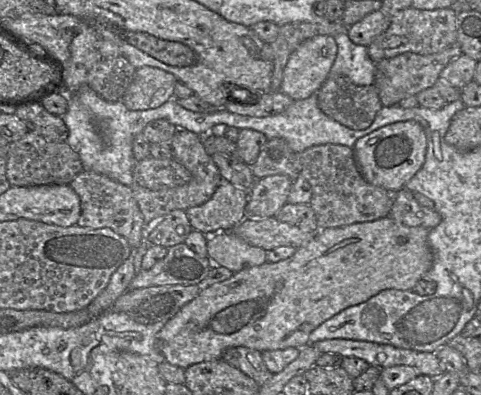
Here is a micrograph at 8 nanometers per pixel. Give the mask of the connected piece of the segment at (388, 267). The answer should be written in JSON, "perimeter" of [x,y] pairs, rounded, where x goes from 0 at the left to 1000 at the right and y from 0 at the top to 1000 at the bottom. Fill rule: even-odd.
{"perimeter":[[[809,547],[771,562],[738,565],[701,577],[665,580],[655,590],[644,613],[615,630],[613,641],[593,658],[574,666],[551,663],[538,673],[511,678],[484,691],[476,706],[464,714],[432,727],[420,727],[414,744],[399,762],[383,772],[326,843],[326,884],[339,896],[343,914],[356,924],[387,934],[410,919],[462,909],[466,889],[480,878],[511,878],[545,894],[549,889],[586,886],[603,878],[628,881],[642,873],[640,856],[644,843],[665,820],[715,782],[746,772],[796,734],[857,734],[863,719],[875,709],[898,676],[900,643],[890,618],[892,585],[892,580],[875,572],[842,572]]]}

